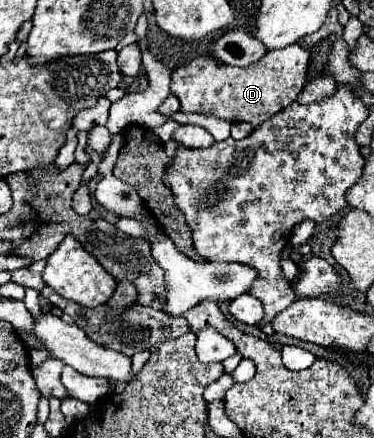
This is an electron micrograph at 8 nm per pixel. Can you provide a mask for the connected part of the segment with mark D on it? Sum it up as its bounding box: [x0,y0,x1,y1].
[171,45,309,127]

